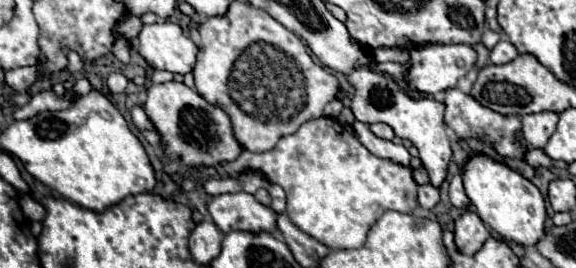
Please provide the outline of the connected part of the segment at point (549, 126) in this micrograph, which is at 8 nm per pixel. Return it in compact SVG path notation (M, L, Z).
M533 113L533 115L521 117L523 141L527 145L543 149L545 141L549 141L549 137L553 135L557 127L557 119L559 117L555 113Z

